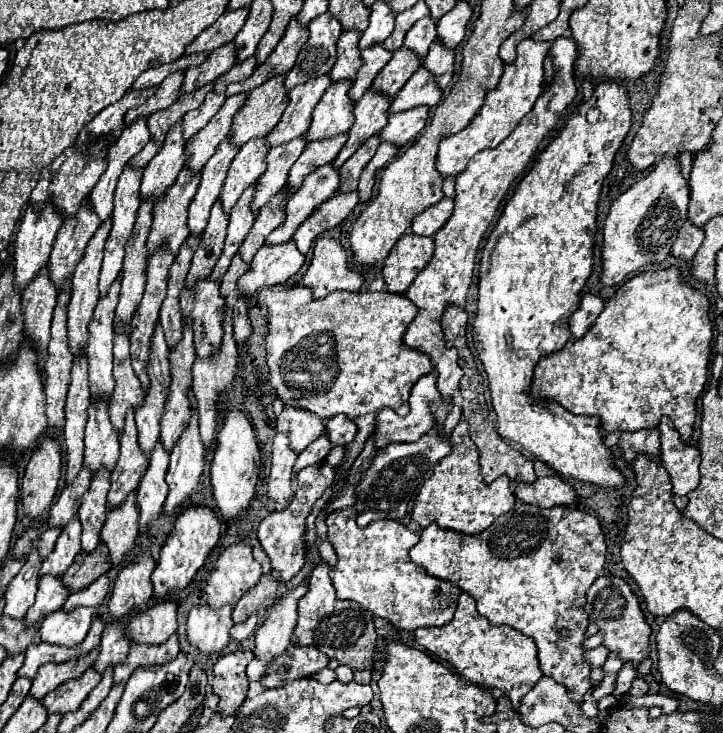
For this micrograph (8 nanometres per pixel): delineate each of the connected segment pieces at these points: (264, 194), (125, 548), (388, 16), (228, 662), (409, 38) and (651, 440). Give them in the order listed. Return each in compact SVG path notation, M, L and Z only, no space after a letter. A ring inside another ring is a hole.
M297 137L285 145L279 147L271 147L267 153L267 169L265 173L257 179L255 193L253 193L253 201L251 201L251 211L259 213L259 209L277 193L283 189L285 181L287 181L287 173L291 169L291 165L299 159L299 155L305 149L305 141L303 137Z
M131 493L123 505L107 513L107 521L101 529L101 541L109 549L111 567L121 565L125 555L135 547L137 535L139 535L137 507L135 507L135 493Z
M377 1L371 7L369 27L359 39L359 49L367 49L367 47L383 43L391 35L393 23L395 23L395 13L391 13L391 9L383 1Z
M235 651L219 657L213 667L213 693L221 697L219 713L223 717L239 711L243 701L247 699L247 665L255 659L253 651Z
M423 17L405 35L405 47L411 49L413 53L417 53L425 61L429 45L435 41L435 37L437 37L437 33L435 33L435 21L429 19L429 17Z
M639 429L639 431L623 431L619 445L623 449L623 457L627 461L635 459L635 455L645 453L649 457L655 457L659 453L659 431L657 429Z

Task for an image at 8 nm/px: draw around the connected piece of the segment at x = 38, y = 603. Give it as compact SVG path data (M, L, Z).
M41 577L39 581L39 591L37 591L37 599L31 605L31 609L27 611L27 625L39 625L43 617L59 611L63 607L63 603L67 601L69 591L63 587L61 579L55 577Z

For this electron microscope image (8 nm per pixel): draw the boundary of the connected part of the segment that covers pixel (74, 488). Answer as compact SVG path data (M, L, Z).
M87 467L81 469L81 473L77 475L77 479L73 481L73 485L67 485L61 495L57 497L55 505L49 511L49 521L47 525L55 525L55 529L65 529L67 521L71 521L71 517L75 517L79 513L79 501L83 497L83 493L87 493L91 483L91 471Z

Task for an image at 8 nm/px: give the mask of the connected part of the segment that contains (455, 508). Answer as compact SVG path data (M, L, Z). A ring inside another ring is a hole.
M461 419L459 425L453 429L451 445L453 445L451 453L437 463L433 475L423 483L415 499L411 519L417 521L421 527L427 527L431 521L435 521L441 527L475 535L485 531L499 515L515 507L515 495L511 493L511 479L499 477L491 485L487 485L481 479L479 453L469 437L469 423L465 419Z

